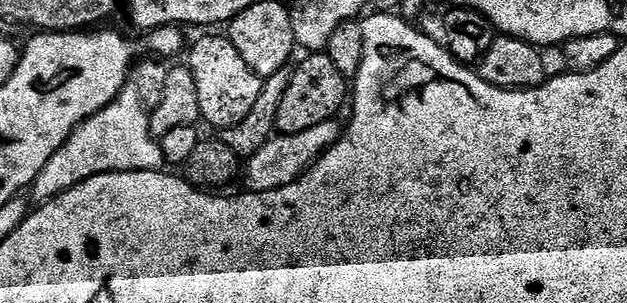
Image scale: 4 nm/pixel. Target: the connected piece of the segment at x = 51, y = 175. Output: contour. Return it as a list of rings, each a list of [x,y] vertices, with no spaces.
[[[125,87],[124,91],[116,97],[110,106],[106,106],[98,114],[91,116],[89,120],[79,124],[73,130],[71,138],[67,140],[60,149],[42,166],[38,178],[30,187],[30,196],[37,205],[46,204],[48,201],[60,196],[66,190],[94,178],[98,174],[107,172],[159,172],[165,167],[164,155],[160,149],[157,137],[152,135],[150,123],[150,112],[142,106],[135,87]]]

